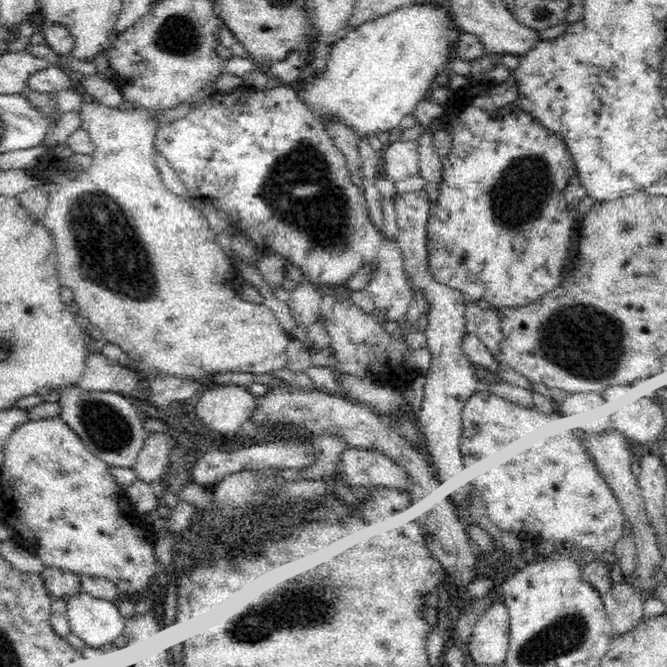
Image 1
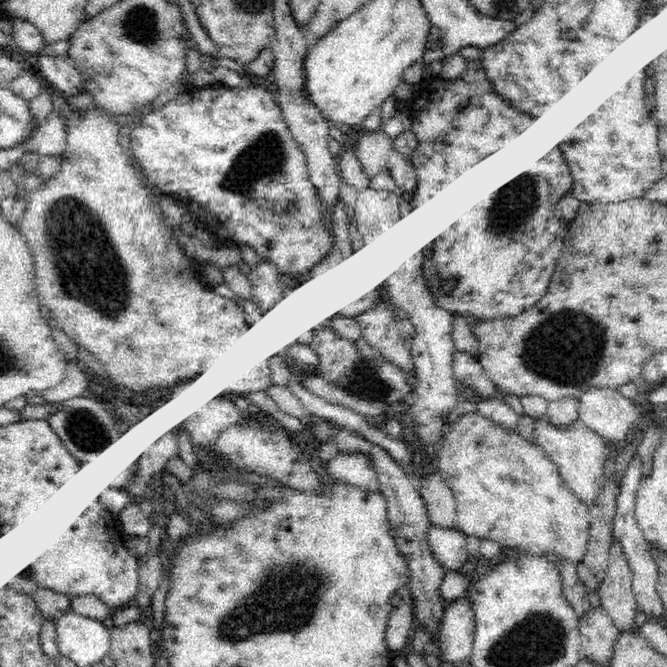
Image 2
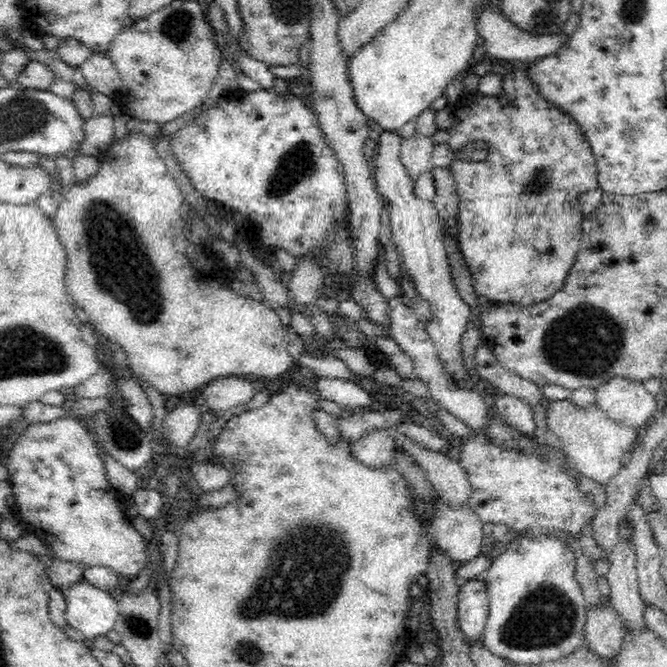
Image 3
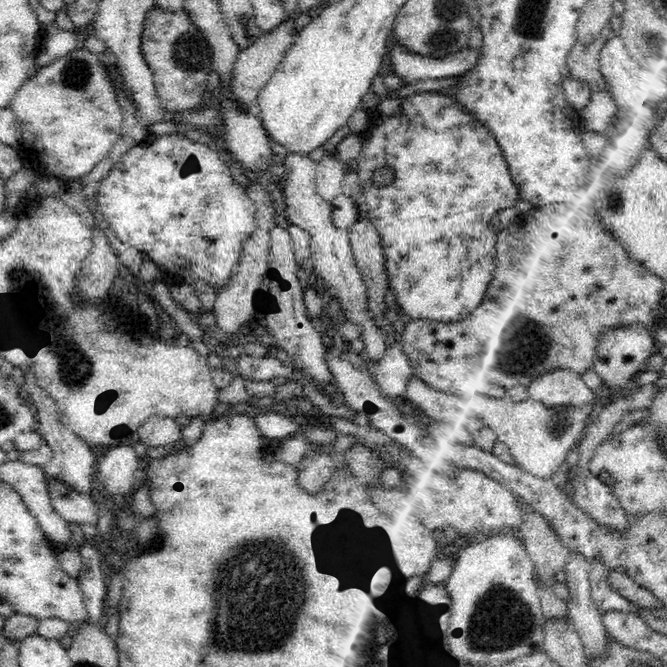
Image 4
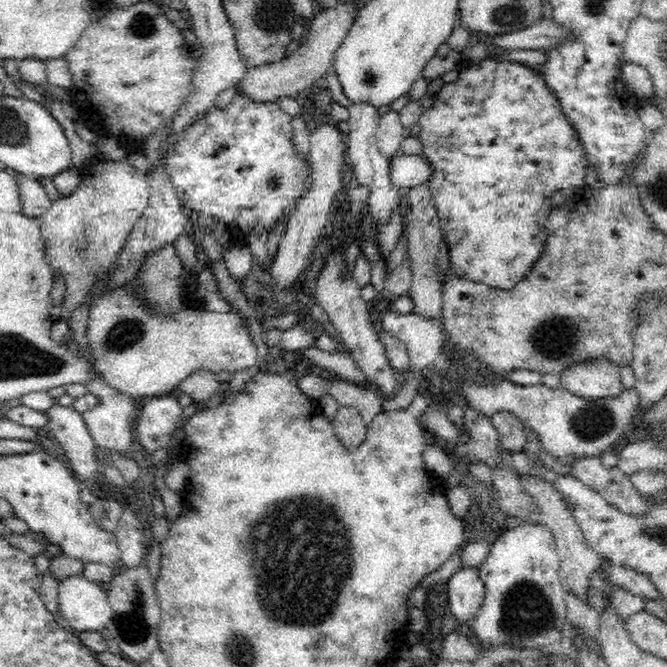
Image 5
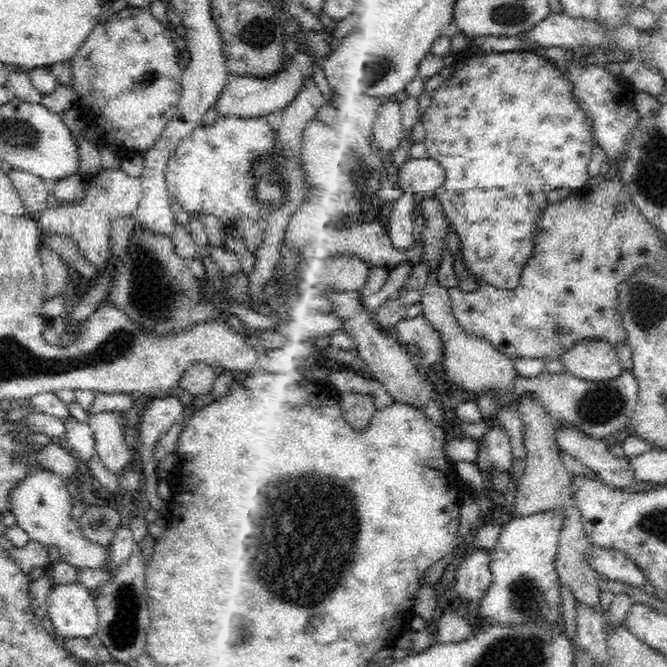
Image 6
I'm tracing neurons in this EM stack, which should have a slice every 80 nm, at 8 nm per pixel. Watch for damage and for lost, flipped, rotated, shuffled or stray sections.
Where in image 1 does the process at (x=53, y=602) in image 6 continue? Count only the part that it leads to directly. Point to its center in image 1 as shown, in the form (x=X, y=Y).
(x=96, y=622)

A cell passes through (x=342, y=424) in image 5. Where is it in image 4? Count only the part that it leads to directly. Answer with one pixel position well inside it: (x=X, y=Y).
(x=314, y=472)

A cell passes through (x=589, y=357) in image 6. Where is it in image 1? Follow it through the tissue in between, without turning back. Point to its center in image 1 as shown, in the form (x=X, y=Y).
(x=639, y=420)

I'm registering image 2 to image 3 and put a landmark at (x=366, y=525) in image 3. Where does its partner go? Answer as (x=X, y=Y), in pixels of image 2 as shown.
(x=352, y=537)

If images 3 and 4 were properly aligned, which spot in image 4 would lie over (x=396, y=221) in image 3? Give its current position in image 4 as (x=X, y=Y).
(x=314, y=253)

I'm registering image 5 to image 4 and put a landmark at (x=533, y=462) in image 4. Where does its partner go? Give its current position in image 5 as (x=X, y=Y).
(x=564, y=461)

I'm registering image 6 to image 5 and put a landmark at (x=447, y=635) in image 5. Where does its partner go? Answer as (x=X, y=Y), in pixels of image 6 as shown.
(x=446, y=625)

